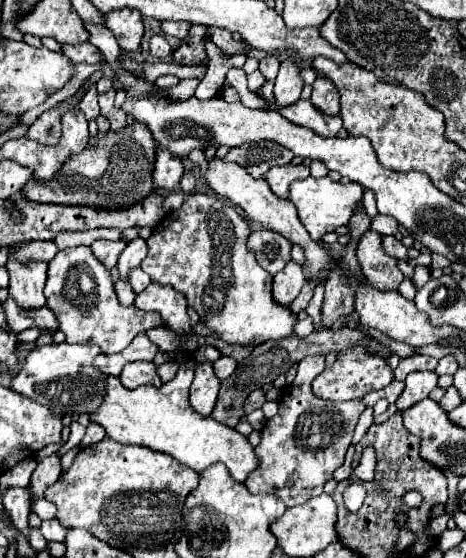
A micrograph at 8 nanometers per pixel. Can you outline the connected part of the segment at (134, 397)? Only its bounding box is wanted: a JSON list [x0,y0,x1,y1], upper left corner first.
[90,361,258,483]

